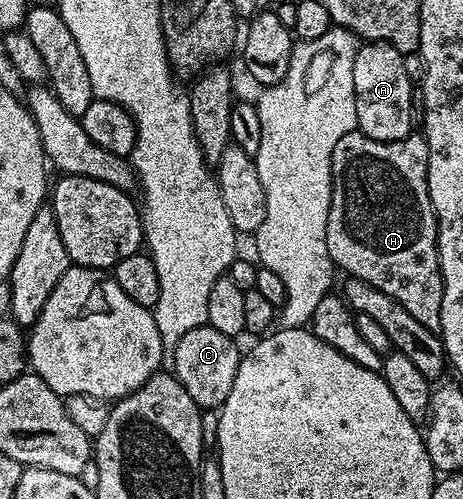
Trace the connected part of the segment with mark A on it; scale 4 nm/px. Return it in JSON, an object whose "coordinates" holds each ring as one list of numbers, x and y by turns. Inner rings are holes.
{"coordinates":[[369,41,364,42,357,50,355,57,355,93,356,93,356,117,357,117,357,126,360,132,363,132,371,139,375,139,377,142,395,142,401,141,405,137,412,134,413,129,413,93,415,97,415,85,413,89,413,83,405,63,407,61,406,56,399,52,398,49,393,45,389,44,386,41]]}

